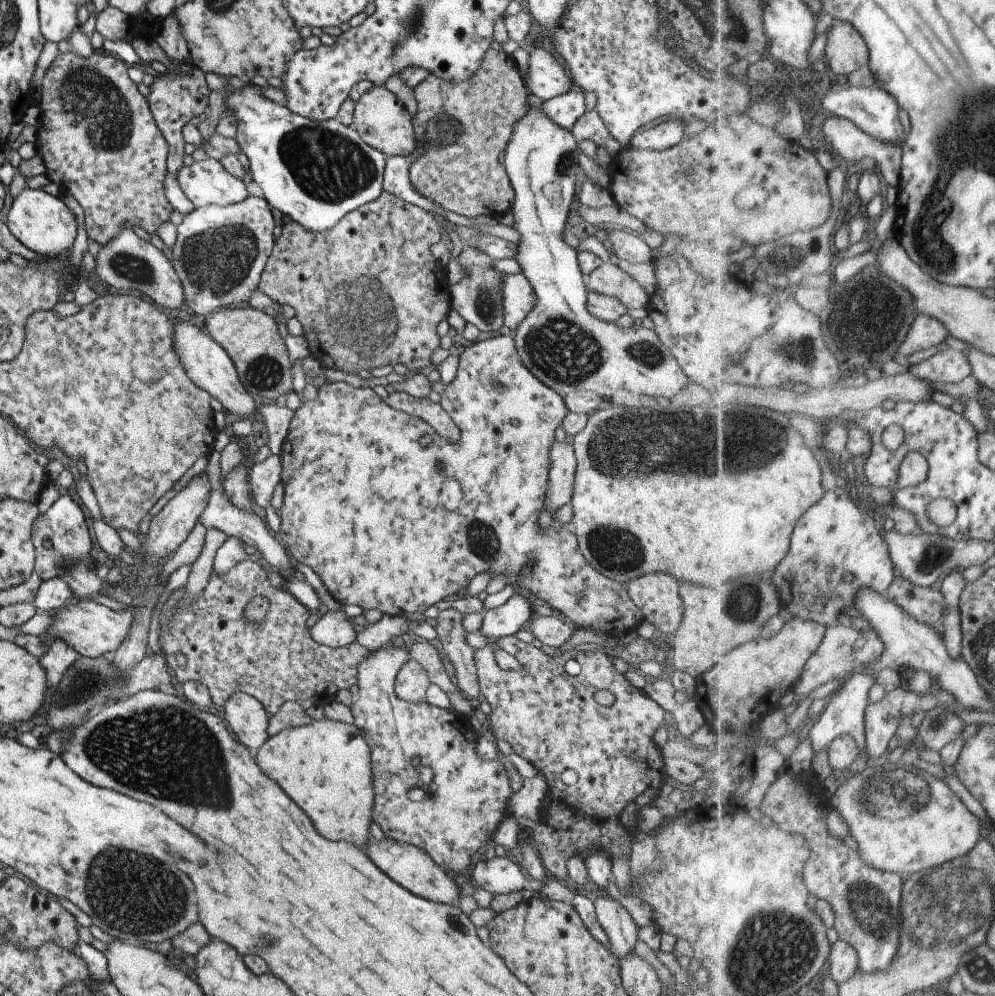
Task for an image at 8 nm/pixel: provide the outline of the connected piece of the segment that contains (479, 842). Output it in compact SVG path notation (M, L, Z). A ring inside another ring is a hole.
M388 642L383 644L383 646L376 651L369 652L367 658L363 658L357 665L357 700L351 703L350 710L353 716L352 723L358 728L369 748L370 764L373 772L373 794L375 794L373 797L373 810L371 810L371 821L375 822L375 824L381 828L385 837L393 841L399 841L411 844L411 846L419 847L419 850L423 850L423 852L425 852L437 866L442 867L445 872L456 878L461 873L468 873L466 868L471 867L471 855L475 854L476 850L479 850L485 842L492 838L491 835L498 824L507 817L505 812L505 802L507 802L507 798L511 796L511 788L509 787L509 782L507 781L503 765L498 758L489 760L489 762L485 762L483 758L477 758L474 749L476 736L474 735L473 729L470 727L469 719L465 715L452 711L451 709L443 710L425 702L419 702L419 704L405 702L404 700L399 700L399 698L395 696L393 679L396 677L396 671L400 669L409 658L407 652ZM420 766L427 766L427 768L431 770L431 774L433 774L431 780L429 780L427 784L423 784L417 777L417 774L419 774L418 768ZM409 788L421 788L424 792L423 798L421 798L421 800L415 800L415 802L409 800L409 796L407 796Z

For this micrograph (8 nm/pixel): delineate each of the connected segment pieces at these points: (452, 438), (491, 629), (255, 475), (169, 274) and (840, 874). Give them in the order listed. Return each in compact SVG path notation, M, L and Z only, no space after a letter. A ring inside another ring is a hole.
M391 392L384 399L387 406L415 416L419 420L426 422L441 440L455 444L459 440L459 429L453 424L453 421L447 416L439 403L433 403L427 397L414 398L404 392Z
M520 590L515 591L501 606L486 610L482 615L481 636L503 638L526 629L533 617L531 603Z
M270 455L259 464L249 465L245 478L250 496L259 508L265 508L269 503L275 485L280 482L279 455Z
M123 228L111 242L100 247L92 272L95 278L109 286L123 290L135 289L145 294L158 304L182 313L186 307L183 303L183 288L171 266L169 257L151 245L149 240L136 230Z
M811 838L813 848L810 860L803 870L807 888L817 899L825 899L834 908L835 929L839 938L856 947L860 970L877 972L887 970L898 956L903 904L903 874L879 870L841 840Z

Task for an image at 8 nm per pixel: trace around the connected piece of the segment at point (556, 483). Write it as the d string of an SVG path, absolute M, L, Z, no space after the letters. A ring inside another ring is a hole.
M556 439L553 441L553 444L549 446L549 462L543 510L554 517L561 506L570 503L573 492L573 473L576 462L568 439L564 442L557 442Z

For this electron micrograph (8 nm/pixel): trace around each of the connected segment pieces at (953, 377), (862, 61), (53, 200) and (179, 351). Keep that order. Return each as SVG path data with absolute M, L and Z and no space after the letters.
M950 348L909 367L913 376L917 376L921 380L949 384L957 384L957 382L965 380L967 376L973 374L973 369L965 352Z
M837 19L827 32L827 42L825 46L826 62L836 74L851 74L863 66L871 66L870 47L867 46L866 39L851 22Z
M41 189L21 190L12 198L5 220L4 224L15 240L19 240L25 248L47 259L65 257L73 244L77 230L75 216L61 198L49 195Z
M181 315L181 321L173 323L173 334L171 334L175 354L179 356L179 362L183 364L183 370L187 378L194 382L195 386L204 390L211 398L215 398L226 412L236 414L237 418L248 418L253 416L257 408L258 400L253 398L239 382L233 362L223 347L219 346L209 335L203 334L196 328L186 315Z

